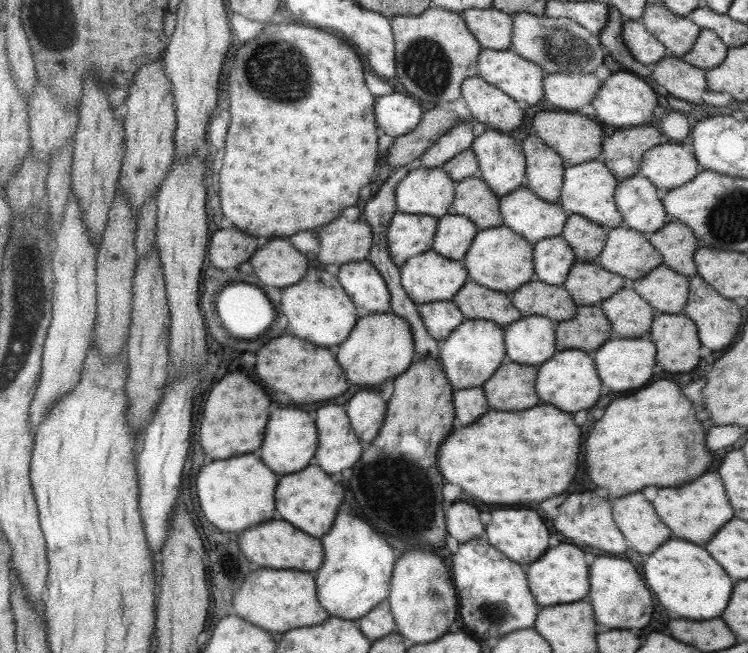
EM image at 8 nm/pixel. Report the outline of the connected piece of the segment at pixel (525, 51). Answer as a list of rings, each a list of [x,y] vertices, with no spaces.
[[[529,12],[512,15],[511,49],[517,56],[537,64],[545,74],[591,74],[603,63],[605,48],[598,35],[591,34],[575,21],[565,18],[535,16]]]

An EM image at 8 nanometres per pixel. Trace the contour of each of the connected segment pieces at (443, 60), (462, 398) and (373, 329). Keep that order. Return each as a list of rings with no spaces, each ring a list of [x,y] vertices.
[[[427,7],[418,15],[395,15],[390,19],[390,26],[394,40],[395,79],[399,78],[403,88],[409,90],[414,98],[451,103],[459,98],[463,80],[477,75],[476,62],[482,48],[467,30],[462,13]]]
[[[482,386],[454,389],[452,402],[455,414],[452,428],[469,426],[489,410]]]
[[[393,312],[369,313],[359,317],[349,336],[339,346],[335,360],[341,366],[347,382],[361,386],[377,386],[387,378],[403,374],[414,361],[413,334],[407,320]]]

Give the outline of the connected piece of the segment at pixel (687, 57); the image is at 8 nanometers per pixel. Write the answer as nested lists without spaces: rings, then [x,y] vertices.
[[[700,29],[691,50],[681,55],[680,59],[691,66],[710,69],[723,61],[727,49],[728,46],[725,46],[714,32]]]

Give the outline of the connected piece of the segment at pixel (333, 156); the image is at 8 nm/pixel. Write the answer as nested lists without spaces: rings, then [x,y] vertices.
[[[267,23],[265,30],[243,44],[233,60],[231,74],[228,74],[226,90],[229,90],[229,112],[231,112],[231,124],[227,128],[225,138],[225,156],[223,166],[219,170],[219,198],[221,198],[221,212],[227,220],[231,220],[241,232],[247,232],[251,236],[291,236],[299,230],[311,230],[315,226],[323,226],[337,218],[345,206],[353,206],[359,198],[359,190],[371,182],[375,164],[377,164],[377,134],[375,134],[375,120],[373,120],[373,96],[363,84],[363,66],[359,56],[353,52],[351,46],[341,42],[339,38],[321,32],[317,28],[307,28],[301,24],[279,24],[271,26]]]

